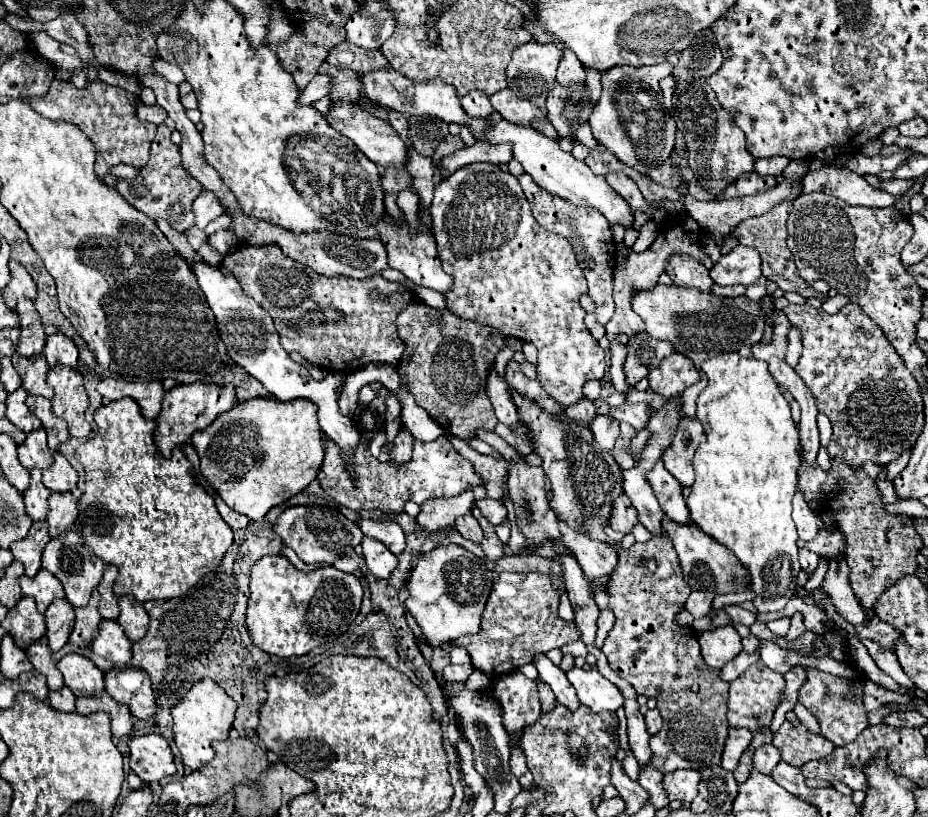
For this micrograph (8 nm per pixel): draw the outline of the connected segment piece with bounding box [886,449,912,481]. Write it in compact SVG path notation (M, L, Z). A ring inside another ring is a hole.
M904 449L904 451L900 453L900 457L898 457L898 459L894 459L894 461L886 467L886 469L888 469L888 481L892 481L892 479L894 479L894 477L896 477L896 475L898 475L906 465L908 465L910 455L912 455L912 453L910 453L910 449Z

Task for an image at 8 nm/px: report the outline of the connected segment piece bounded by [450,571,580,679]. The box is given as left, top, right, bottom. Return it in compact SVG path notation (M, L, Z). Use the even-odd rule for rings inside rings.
M502 571L494 579L490 601L486 603L482 615L480 631L476 635L454 639L450 645L468 649L472 665L478 671L486 673L490 679L496 679L496 675L516 671L520 665L530 663L536 653L546 653L554 647L562 647L580 639L578 627L558 617L558 603L560 595L552 587L550 577L546 573Z

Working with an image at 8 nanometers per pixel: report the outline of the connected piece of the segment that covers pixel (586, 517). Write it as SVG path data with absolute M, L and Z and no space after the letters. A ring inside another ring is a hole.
M512 387L510 395L516 403L520 419L530 429L534 451L544 459L542 469L550 481L552 511L570 527L582 527L582 531L586 531L592 539L606 541L608 537L604 533L604 525L610 523L608 519L612 511L612 501L622 493L622 471L618 463L608 451L598 447L588 427L556 419L556 415L548 415L538 403L532 403L532 399L524 399Z

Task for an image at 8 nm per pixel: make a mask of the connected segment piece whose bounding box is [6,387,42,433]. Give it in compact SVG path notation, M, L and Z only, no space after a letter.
M18 387L14 393L8 395L8 401L6 401L6 417L16 425L20 427L24 433L30 433L34 429L40 429L42 423L36 415L30 413L30 409L26 407L26 397L28 397L28 391L24 387Z

